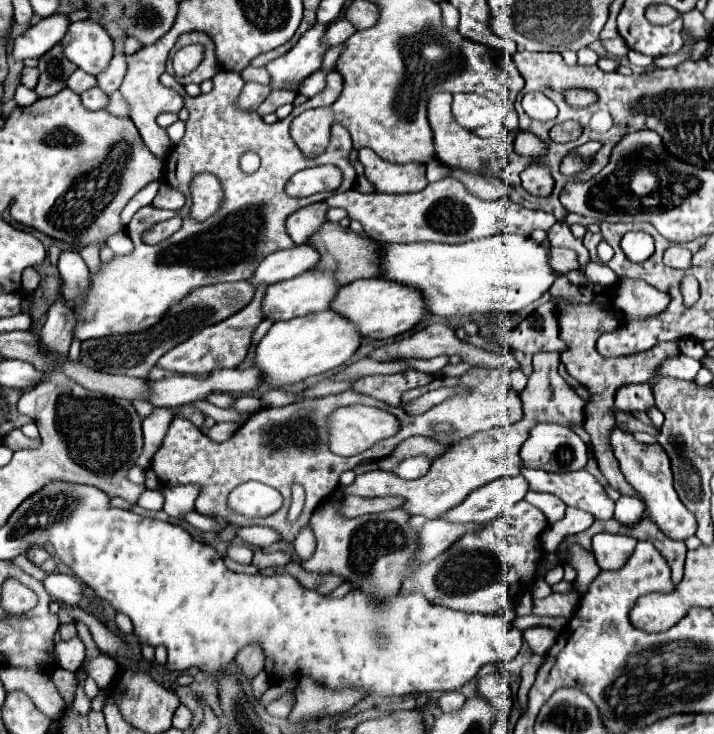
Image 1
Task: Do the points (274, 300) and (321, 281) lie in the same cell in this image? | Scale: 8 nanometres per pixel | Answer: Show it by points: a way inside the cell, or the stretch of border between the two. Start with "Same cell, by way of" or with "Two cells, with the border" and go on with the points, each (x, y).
Same cell, by way of (298, 296)

